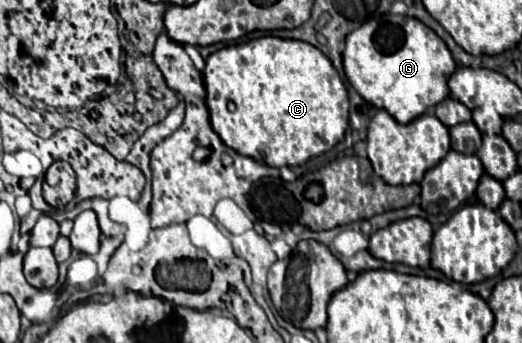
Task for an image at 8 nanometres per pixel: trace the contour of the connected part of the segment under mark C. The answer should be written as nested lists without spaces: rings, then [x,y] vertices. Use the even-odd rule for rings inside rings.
[[[259,37],[223,47],[205,61],[205,91],[211,125],[223,143],[269,167],[303,165],[311,157],[333,149],[349,127],[349,97],[339,73],[317,47],[305,41]],[[227,103],[235,103],[235,111],[229,111]]]

